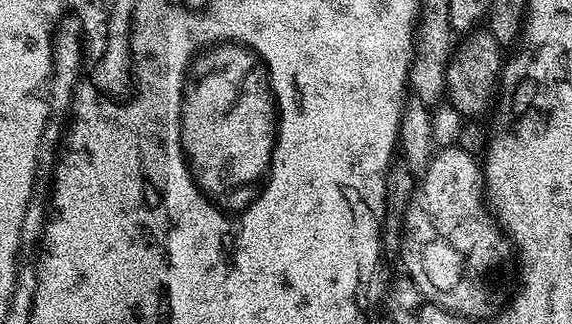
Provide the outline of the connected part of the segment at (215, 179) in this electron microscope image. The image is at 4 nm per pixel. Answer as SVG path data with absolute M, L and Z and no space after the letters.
M226 35L226 39L210 39L210 43L194 47L186 67L182 67L182 87L178 87L178 155L182 155L182 167L186 167L190 183L194 183L194 191L222 219L242 223L246 211L266 195L270 175L274 175L278 139L282 139L282 99L278 99L278 87L274 87L266 55L254 43L246 43L246 35Z

